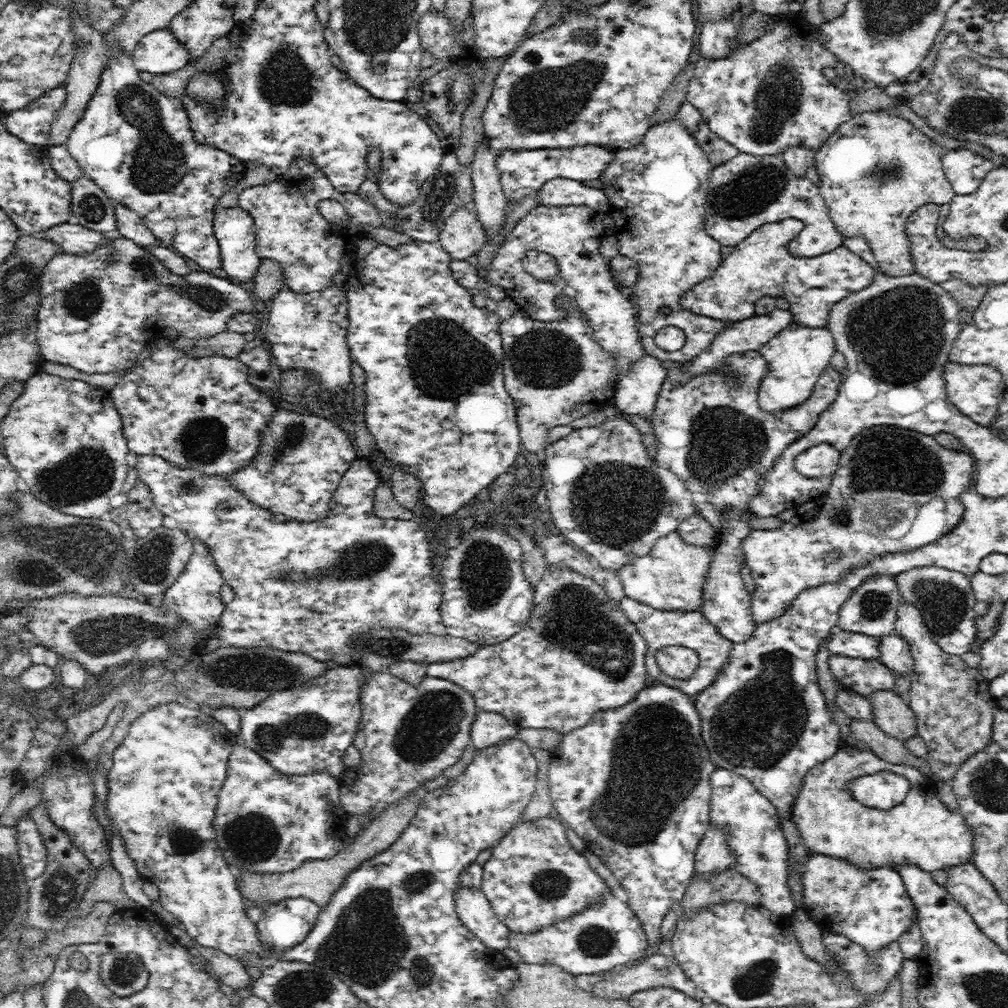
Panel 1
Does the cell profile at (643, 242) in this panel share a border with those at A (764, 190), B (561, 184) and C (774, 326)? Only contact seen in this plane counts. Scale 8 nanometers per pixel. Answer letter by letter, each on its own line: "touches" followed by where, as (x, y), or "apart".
A: touches (705, 212)
B: touches (607, 198)
C: touches (707, 347)

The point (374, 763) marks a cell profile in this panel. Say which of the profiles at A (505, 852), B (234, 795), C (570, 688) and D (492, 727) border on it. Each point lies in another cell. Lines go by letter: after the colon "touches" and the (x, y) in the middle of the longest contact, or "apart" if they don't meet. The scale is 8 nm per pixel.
A: apart
B: touches (339, 800)
C: touches (459, 685)
D: touches (472, 725)

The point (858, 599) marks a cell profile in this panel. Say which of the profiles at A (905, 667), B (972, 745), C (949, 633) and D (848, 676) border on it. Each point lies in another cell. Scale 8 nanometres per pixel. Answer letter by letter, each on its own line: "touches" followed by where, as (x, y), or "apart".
A: touches (886, 635)
B: touches (896, 616)
C: touches (896, 589)
D: apart

